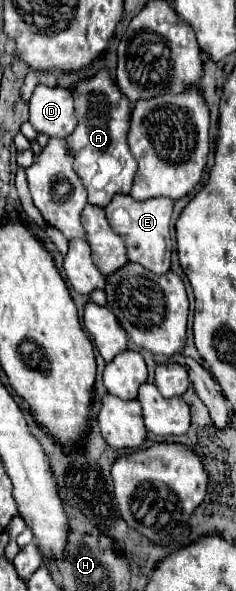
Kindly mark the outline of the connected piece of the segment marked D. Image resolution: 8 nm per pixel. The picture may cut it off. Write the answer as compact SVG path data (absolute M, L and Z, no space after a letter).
M36 85L28 103L28 121L38 133L66 137L76 127L74 103L68 89Z

